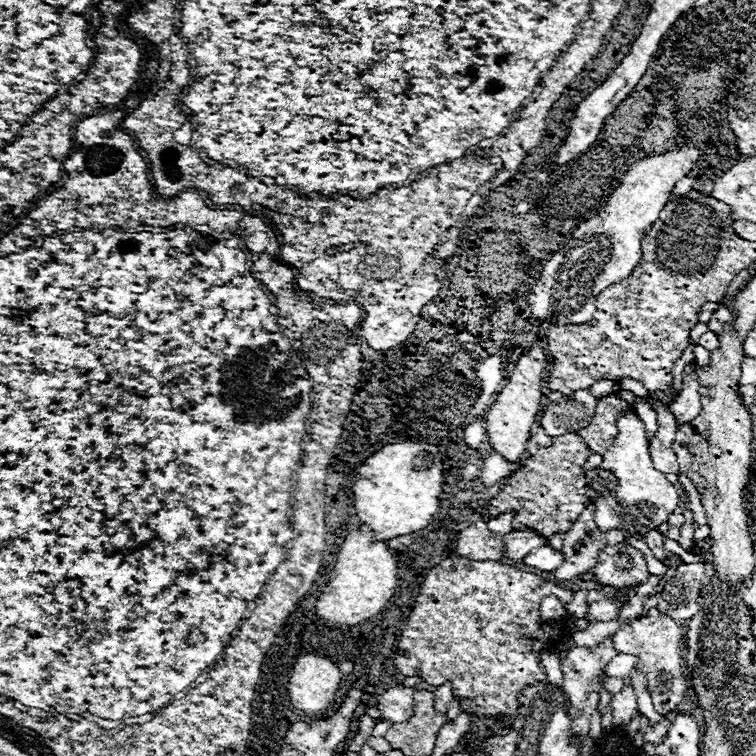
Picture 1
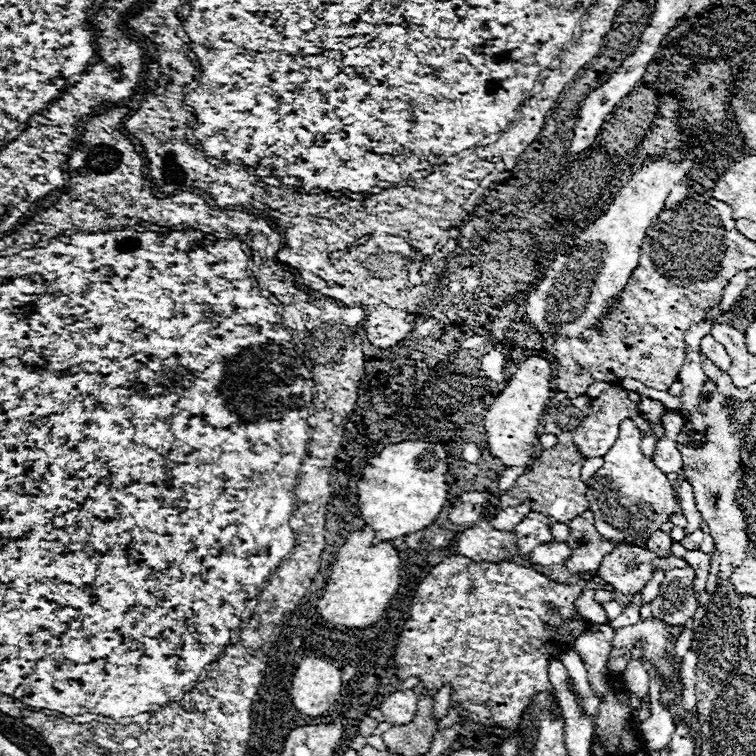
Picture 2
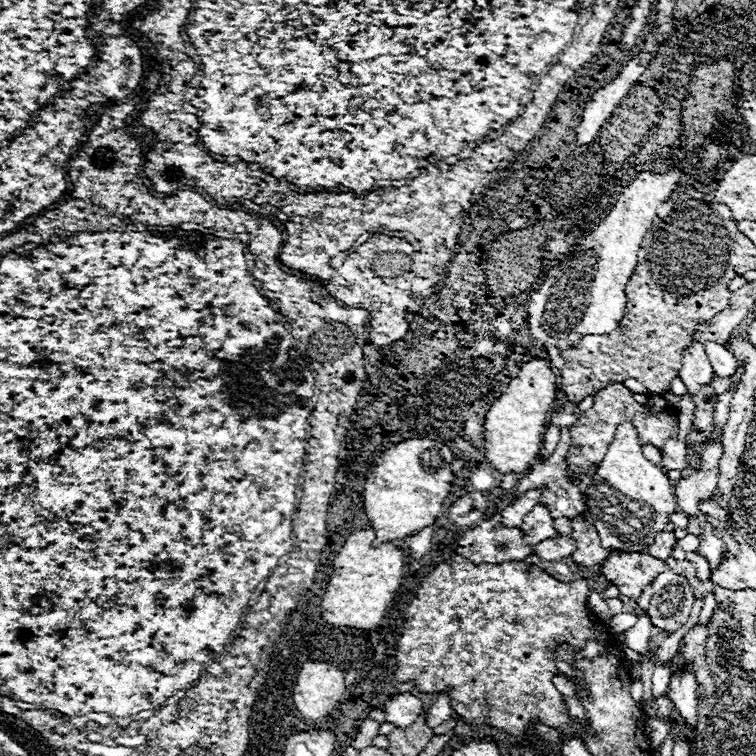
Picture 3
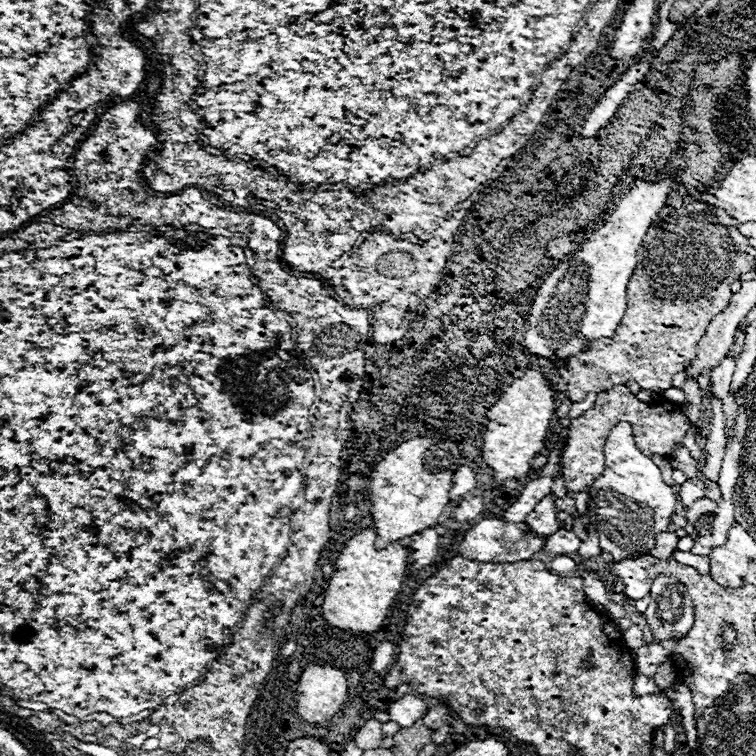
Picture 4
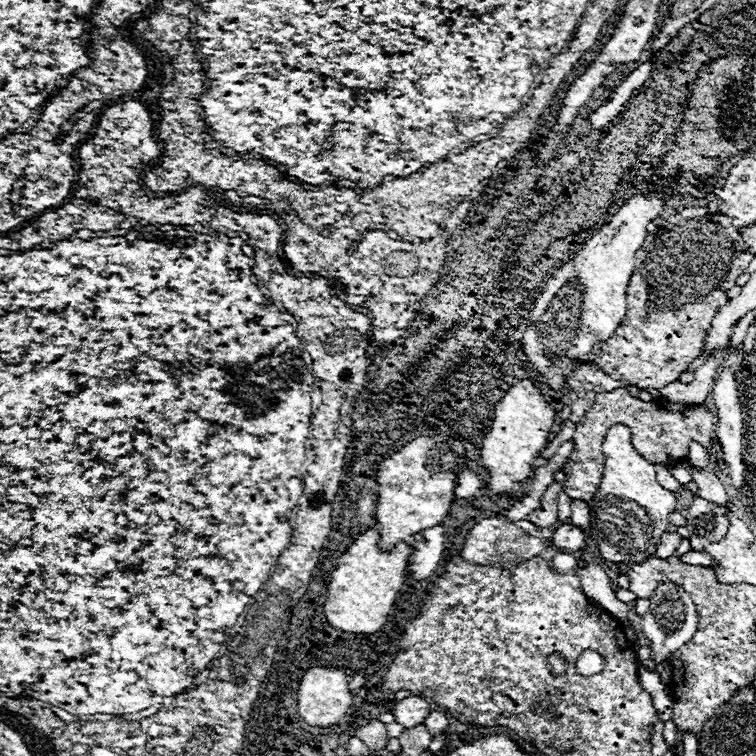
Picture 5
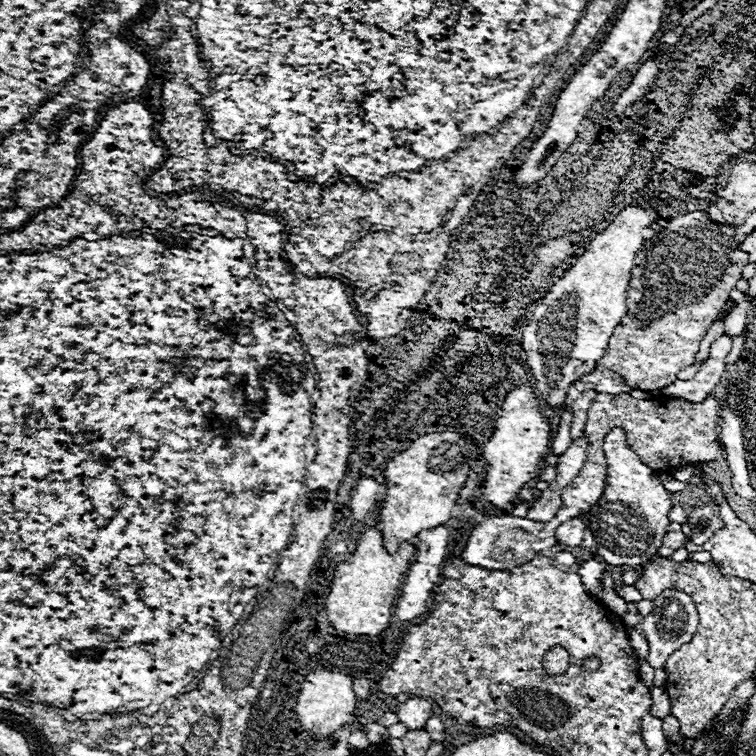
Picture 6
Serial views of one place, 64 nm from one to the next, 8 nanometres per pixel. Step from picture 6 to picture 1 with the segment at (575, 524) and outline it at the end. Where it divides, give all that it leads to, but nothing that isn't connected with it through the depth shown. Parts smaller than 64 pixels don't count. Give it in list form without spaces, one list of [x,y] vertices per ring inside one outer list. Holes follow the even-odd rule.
[[[542,546],[542,548],[536,548],[530,554],[526,554],[522,558],[522,562],[524,562],[524,566],[530,566],[534,570],[552,572],[564,562],[564,556],[562,556],[562,552],[554,552],[548,546]]]

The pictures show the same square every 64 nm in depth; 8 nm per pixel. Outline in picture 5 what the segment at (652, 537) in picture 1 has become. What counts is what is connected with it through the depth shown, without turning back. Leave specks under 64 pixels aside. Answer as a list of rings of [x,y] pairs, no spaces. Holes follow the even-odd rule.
[[[664,532],[664,534],[660,536],[660,542],[658,542],[658,546],[656,546],[654,556],[656,556],[656,558],[670,558],[670,556],[674,556],[680,540],[682,540],[682,536],[680,536],[678,532]]]

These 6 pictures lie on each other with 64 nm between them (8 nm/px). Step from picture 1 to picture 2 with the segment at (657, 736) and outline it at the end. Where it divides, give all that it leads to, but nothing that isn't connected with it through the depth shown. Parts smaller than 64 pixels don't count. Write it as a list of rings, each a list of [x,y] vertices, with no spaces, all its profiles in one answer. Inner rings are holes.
[[[650,672],[650,702],[652,702],[652,716],[640,724],[640,738],[648,750],[662,750],[672,732],[674,732],[674,720],[668,714],[666,708],[660,708],[658,696],[660,696],[660,684],[654,680],[654,674]]]

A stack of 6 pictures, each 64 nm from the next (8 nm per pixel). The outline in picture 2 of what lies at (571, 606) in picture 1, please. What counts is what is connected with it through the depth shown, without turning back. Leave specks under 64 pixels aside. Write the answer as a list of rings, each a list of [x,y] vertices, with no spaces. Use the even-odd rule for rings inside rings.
[[[584,590],[584,594],[576,600],[576,612],[588,622],[596,622],[596,624],[608,622],[602,606],[594,600],[594,590]]]

